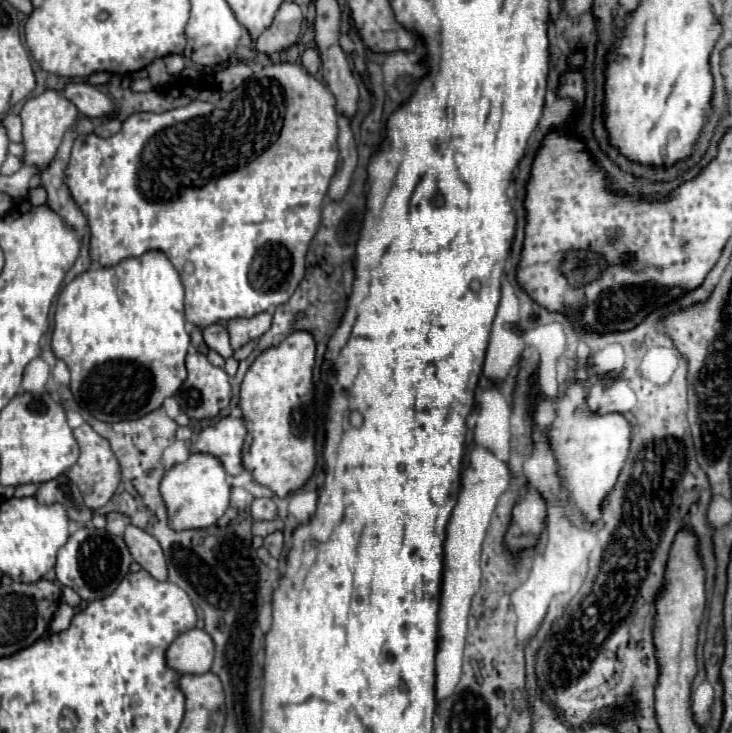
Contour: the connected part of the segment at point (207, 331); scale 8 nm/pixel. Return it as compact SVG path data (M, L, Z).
M212 324L212 326L206 326L204 328L204 340L208 344L208 348L216 350L222 358L230 358L234 354L232 346L230 346L230 338L228 338L228 332L224 326L220 324Z

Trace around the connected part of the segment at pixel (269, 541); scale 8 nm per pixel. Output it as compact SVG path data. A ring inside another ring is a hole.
M272 532L264 538L264 546L268 548L268 552L278 558L280 552L282 552L282 532Z

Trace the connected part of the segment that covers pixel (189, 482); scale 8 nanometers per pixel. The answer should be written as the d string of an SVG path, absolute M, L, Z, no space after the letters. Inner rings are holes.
M190 454L186 462L172 466L160 482L160 494L168 508L168 524L172 530L208 528L224 516L230 502L226 472L220 460L210 454Z

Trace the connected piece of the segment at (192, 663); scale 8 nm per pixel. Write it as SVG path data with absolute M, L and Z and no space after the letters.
M200 628L180 634L168 648L168 664L184 674L204 674L212 668L212 660L214 640Z

